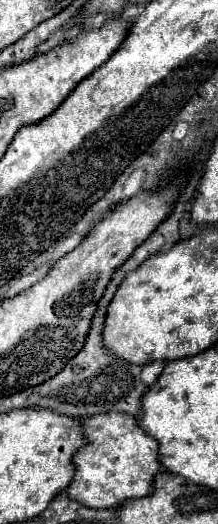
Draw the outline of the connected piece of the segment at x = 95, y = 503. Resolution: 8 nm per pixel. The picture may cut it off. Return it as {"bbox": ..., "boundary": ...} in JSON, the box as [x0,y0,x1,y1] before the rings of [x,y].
{"bbox":[68,414,162,508],"boundary":[[[98,414],[86,418],[84,430],[88,444],[74,456],[76,474],[72,484],[68,486],[68,494],[72,494],[72,498],[92,508],[118,508],[122,502],[146,498],[152,494],[154,476],[162,468],[158,460],[158,442],[152,436],[144,434],[138,418],[128,416],[126,428],[126,414]]]}

